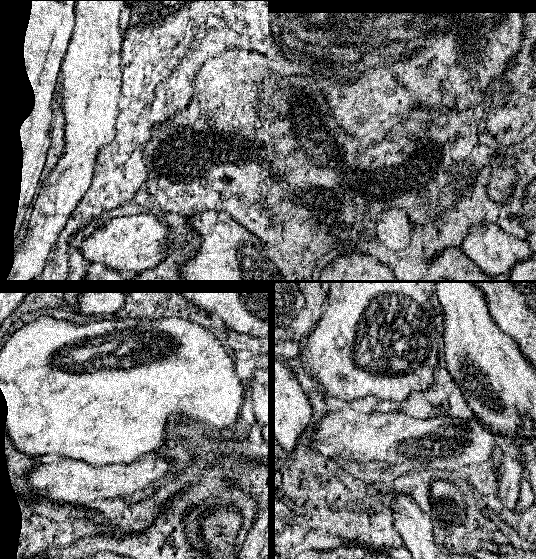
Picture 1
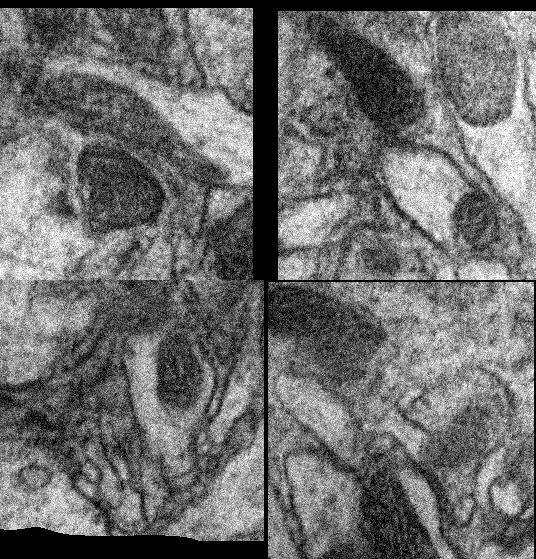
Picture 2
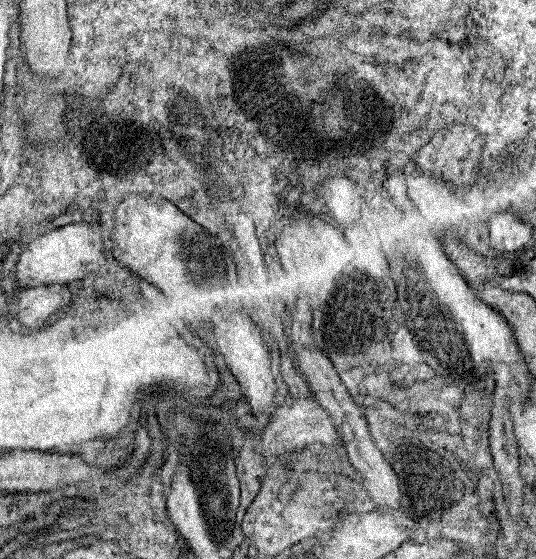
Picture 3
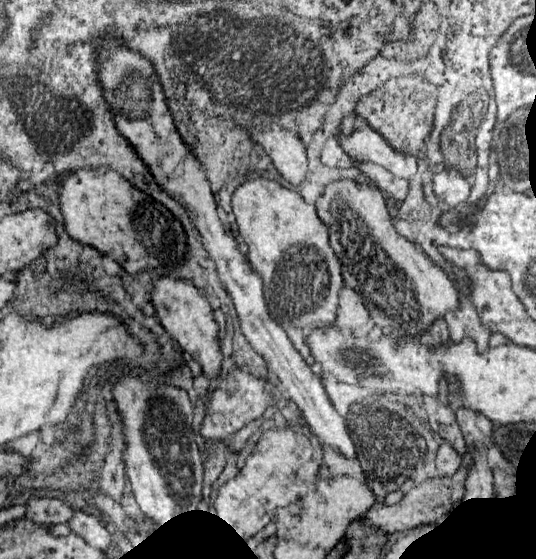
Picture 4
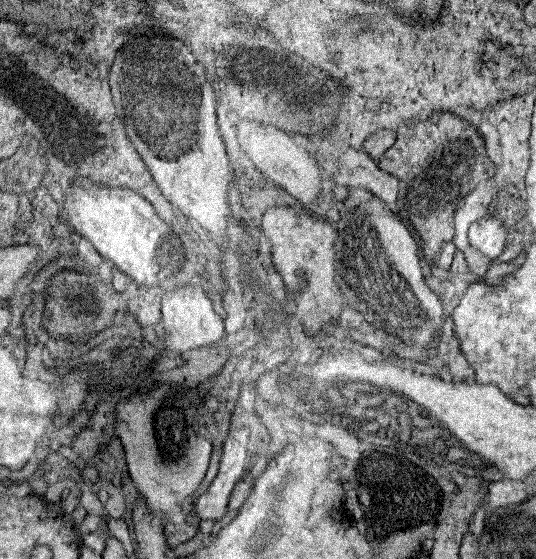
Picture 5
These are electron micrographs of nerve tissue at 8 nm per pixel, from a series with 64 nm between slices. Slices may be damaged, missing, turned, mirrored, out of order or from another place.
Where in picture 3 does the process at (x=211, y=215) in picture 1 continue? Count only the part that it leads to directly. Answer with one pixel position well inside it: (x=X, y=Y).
(x=153, y=239)

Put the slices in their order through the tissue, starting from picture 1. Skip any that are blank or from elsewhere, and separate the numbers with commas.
1, 3, 4, 2, 5

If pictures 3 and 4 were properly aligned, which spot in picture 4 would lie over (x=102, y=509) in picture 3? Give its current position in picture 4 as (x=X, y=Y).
(x=69, y=497)

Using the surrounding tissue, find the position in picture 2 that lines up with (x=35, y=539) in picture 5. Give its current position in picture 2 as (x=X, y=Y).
(x=32, y=461)

